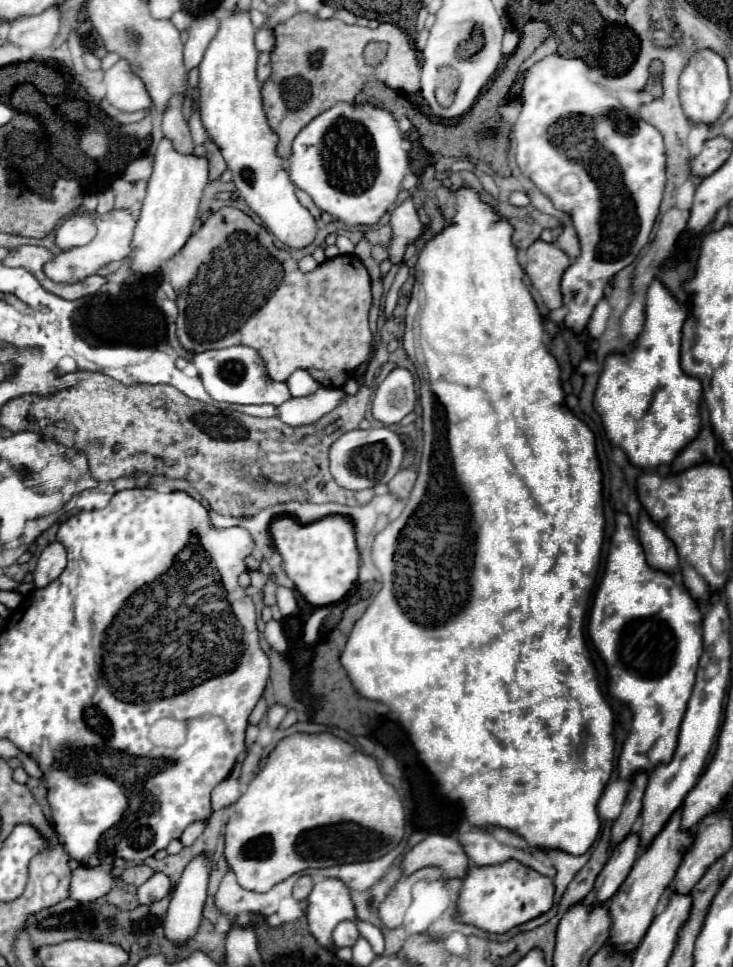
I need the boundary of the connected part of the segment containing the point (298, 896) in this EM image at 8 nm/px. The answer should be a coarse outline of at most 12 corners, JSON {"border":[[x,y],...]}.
{"border":[[302,875],[296,885],[292,897],[302,901],[312,891],[312,879]]}

